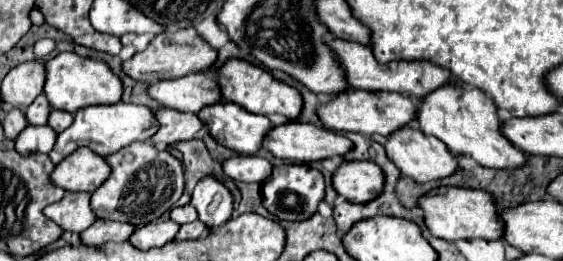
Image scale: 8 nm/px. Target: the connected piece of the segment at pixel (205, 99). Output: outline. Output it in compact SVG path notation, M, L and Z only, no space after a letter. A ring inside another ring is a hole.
M212 72L188 74L178 80L158 80L150 84L148 94L168 108L194 114L198 114L204 106L214 106L224 100Z

